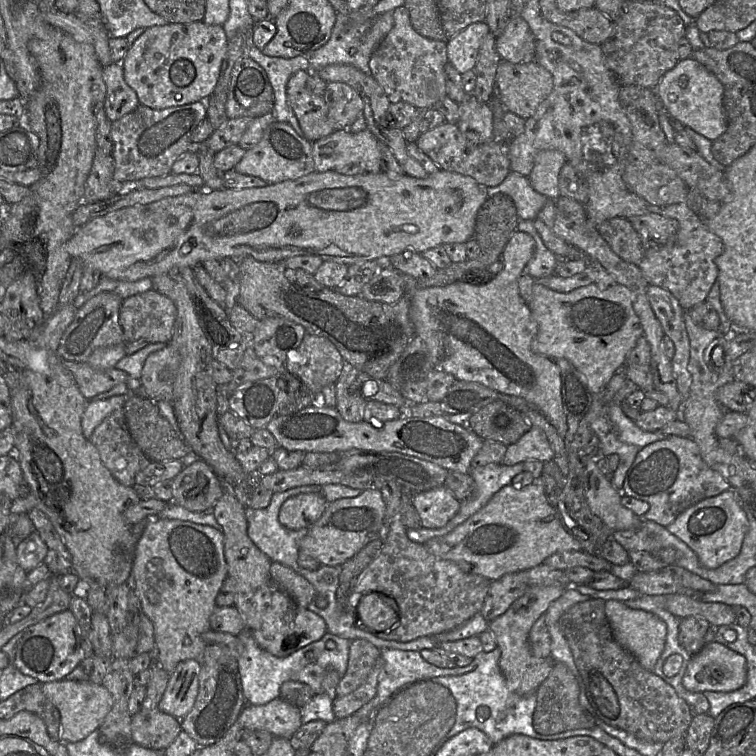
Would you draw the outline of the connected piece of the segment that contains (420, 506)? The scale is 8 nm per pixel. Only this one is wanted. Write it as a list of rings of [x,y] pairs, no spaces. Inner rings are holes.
[[[445,485],[414,493],[410,504],[420,516],[421,527],[428,529],[444,527],[460,507],[460,501]]]

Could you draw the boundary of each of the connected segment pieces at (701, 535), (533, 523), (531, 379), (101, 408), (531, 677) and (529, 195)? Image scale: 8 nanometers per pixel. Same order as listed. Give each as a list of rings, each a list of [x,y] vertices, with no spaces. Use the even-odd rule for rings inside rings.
[[[729,489],[689,507],[667,526],[667,530],[686,543],[703,566],[715,569],[739,555],[749,522],[742,500],[734,489]]]
[[[539,481],[524,487],[504,486],[479,511],[448,534],[428,540],[424,546],[437,558],[452,561],[464,572],[483,576],[490,581],[536,567],[555,553],[581,550],[580,543],[561,524]]]
[[[515,231],[501,254],[502,270],[488,283],[473,285],[460,280],[442,287],[424,288],[416,279],[402,274],[404,294],[410,298],[409,316],[415,335],[425,342],[434,369],[452,374],[456,380],[480,383],[499,393],[523,398],[557,429],[562,410],[560,370],[553,359],[532,350],[534,323],[518,286],[518,279],[525,273],[534,252],[533,238],[527,233]]]
[[[138,391],[114,395],[102,400],[89,400],[81,419],[84,437],[90,439],[96,427],[112,412],[123,408],[128,398],[135,393]]]
[[[559,585],[529,586],[524,595],[514,601],[504,614],[489,622],[488,630],[493,633],[497,648],[501,652],[499,667],[507,687],[520,696],[535,693],[552,669],[552,659],[540,659],[532,654],[528,634],[532,625],[547,611],[551,603],[563,594],[565,589],[566,587]]]
[[[510,172],[501,184],[486,188],[489,197],[504,194],[510,197],[515,205],[519,220],[534,221],[548,200],[537,193],[530,185],[528,177]]]

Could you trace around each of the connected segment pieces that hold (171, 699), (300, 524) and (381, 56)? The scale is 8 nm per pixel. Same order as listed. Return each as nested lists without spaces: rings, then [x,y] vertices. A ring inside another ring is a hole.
[[[189,659],[180,662],[170,674],[158,709],[178,720],[193,708],[198,694],[201,662]]]
[[[300,493],[282,504],[278,520],[289,530],[308,529],[321,517],[327,505],[321,493]]]
[[[398,7],[393,13],[393,28],[370,58],[371,75],[384,89],[391,103],[407,102],[421,111],[431,109],[447,96],[445,79],[445,66],[448,63],[447,42],[431,40],[418,34],[411,24],[406,7]]]

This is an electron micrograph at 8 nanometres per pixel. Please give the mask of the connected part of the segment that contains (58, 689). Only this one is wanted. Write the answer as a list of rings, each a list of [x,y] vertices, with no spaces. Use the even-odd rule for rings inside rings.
[[[66,679],[41,684],[43,693],[60,713],[62,742],[79,742],[98,730],[113,705],[112,695],[102,684]]]

